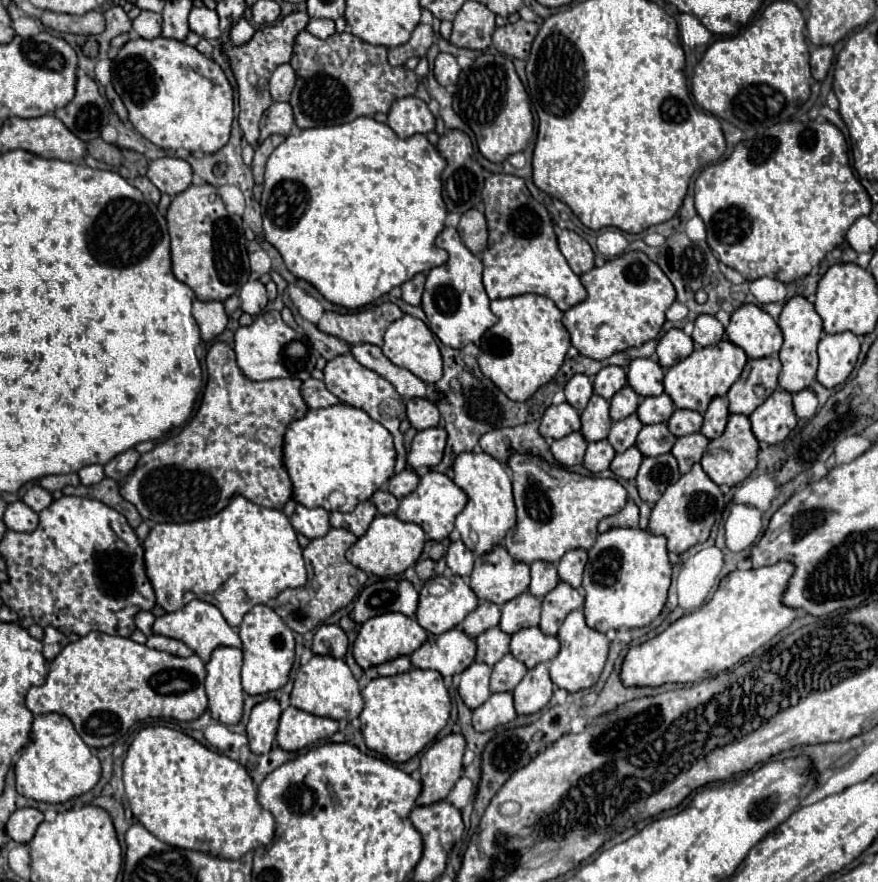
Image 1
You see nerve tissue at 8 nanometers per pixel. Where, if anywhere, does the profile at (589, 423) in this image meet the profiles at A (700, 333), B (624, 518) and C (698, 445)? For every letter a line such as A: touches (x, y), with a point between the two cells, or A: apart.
A: apart
B: apart
C: apart

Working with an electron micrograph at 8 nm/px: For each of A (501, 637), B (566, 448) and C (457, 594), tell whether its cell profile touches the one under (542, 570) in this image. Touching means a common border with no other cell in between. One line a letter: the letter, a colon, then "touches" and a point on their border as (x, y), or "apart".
A: apart
B: apart
C: apart

